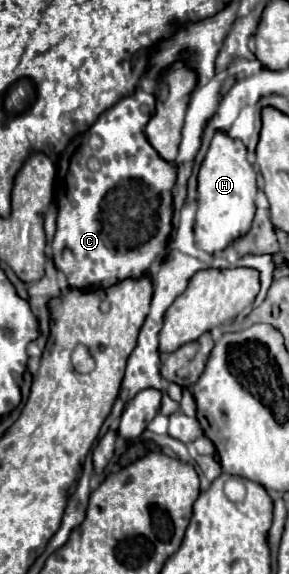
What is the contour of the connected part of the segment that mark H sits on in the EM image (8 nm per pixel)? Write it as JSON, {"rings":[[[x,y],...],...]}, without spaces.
{"rings":[[[215,132],[197,176],[195,246],[205,252],[219,252],[237,242],[237,238],[251,228],[257,192],[257,174],[247,160],[245,144],[225,132]]]}

